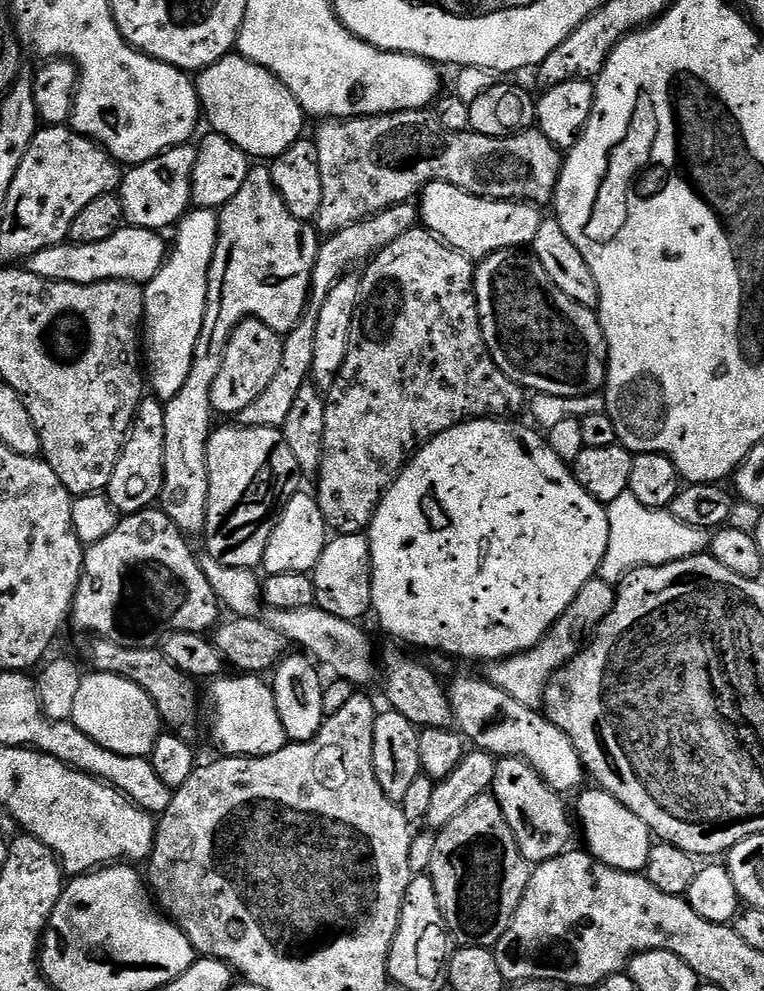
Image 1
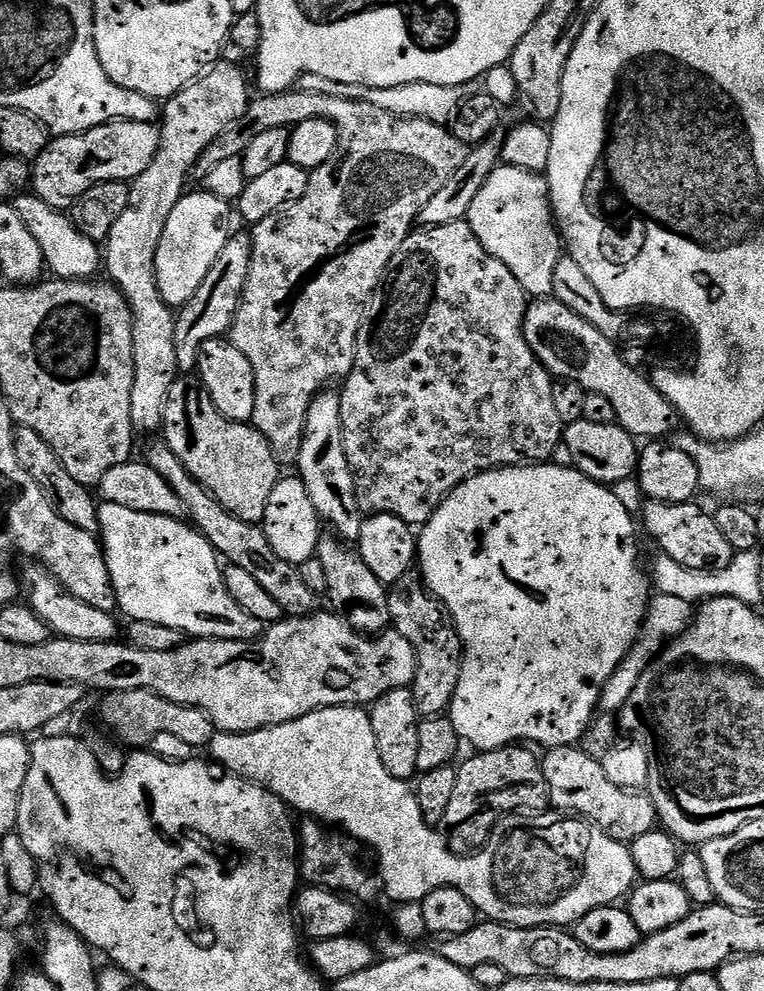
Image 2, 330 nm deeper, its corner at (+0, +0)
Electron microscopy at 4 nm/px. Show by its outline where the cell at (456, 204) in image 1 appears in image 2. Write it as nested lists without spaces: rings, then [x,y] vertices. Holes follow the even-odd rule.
[[[501,163],[490,178],[486,178],[474,202],[470,202],[466,219],[478,242],[482,242],[485,250],[518,278],[529,297],[552,296],[554,269],[562,255],[562,237],[552,211],[548,182],[541,173],[518,170]]]

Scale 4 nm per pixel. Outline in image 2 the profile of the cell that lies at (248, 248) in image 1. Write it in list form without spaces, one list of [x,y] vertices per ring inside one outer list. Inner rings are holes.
[[[229,235],[222,254],[210,266],[210,274],[198,286],[194,298],[179,309],[176,318],[176,349],[178,350],[178,366],[180,372],[192,374],[196,371],[196,358],[202,346],[208,340],[219,340],[231,329],[232,320],[240,309],[240,296],[246,286],[246,278],[250,274],[252,261],[252,242],[247,235]]]

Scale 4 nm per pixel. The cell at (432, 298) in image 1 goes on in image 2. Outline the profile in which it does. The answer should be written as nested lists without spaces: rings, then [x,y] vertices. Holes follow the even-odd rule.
[[[467,219],[412,231],[406,242],[402,242],[398,254],[394,254],[387,275],[364,314],[364,321],[358,330],[356,361],[339,389],[342,438],[346,446],[346,462],[350,462],[350,474],[354,474],[354,490],[360,511],[368,516],[394,514],[394,518],[402,518],[402,522],[423,526],[453,490],[478,473],[488,472],[491,468],[515,468],[521,464],[551,461],[554,448],[563,441],[566,425],[560,421],[558,410],[554,407],[554,377],[542,366],[542,362],[538,362],[524,337],[524,315],[530,297],[518,278],[514,278],[514,274],[510,274],[510,270],[506,270],[498,258],[491,256],[482,242],[478,242]]]

